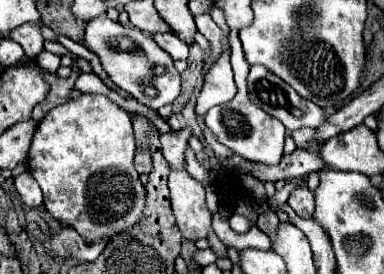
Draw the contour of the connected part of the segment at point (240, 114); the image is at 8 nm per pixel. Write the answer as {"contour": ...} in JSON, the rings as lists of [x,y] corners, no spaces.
{"contour":[[[236,30],[230,31],[229,44],[231,47],[230,63],[236,86],[238,86],[238,92],[236,92],[236,96],[230,102],[214,106],[206,114],[204,124],[216,134],[218,142],[228,146],[234,154],[238,154],[238,156],[242,156],[242,158],[246,158],[250,162],[258,162],[258,164],[278,164],[280,158],[282,158],[286,128],[284,128],[284,124],[278,118],[266,114],[262,108],[258,108],[258,106],[254,106],[250,102],[248,92],[246,92],[246,79],[250,65],[246,62],[242,44]]]}

